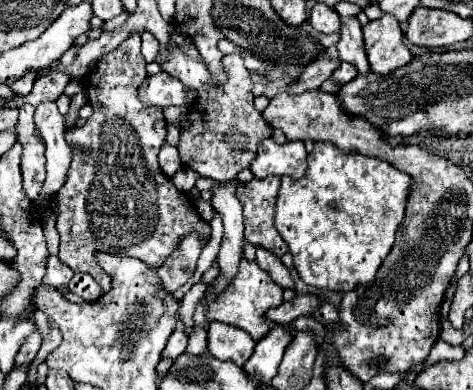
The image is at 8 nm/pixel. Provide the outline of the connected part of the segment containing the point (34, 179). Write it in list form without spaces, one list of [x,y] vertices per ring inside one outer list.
[[[31,104],[19,106],[17,142],[23,144],[23,156],[21,156],[23,192],[31,202],[39,198],[41,186],[45,182],[45,142],[37,134],[33,114],[35,114],[35,106]]]

